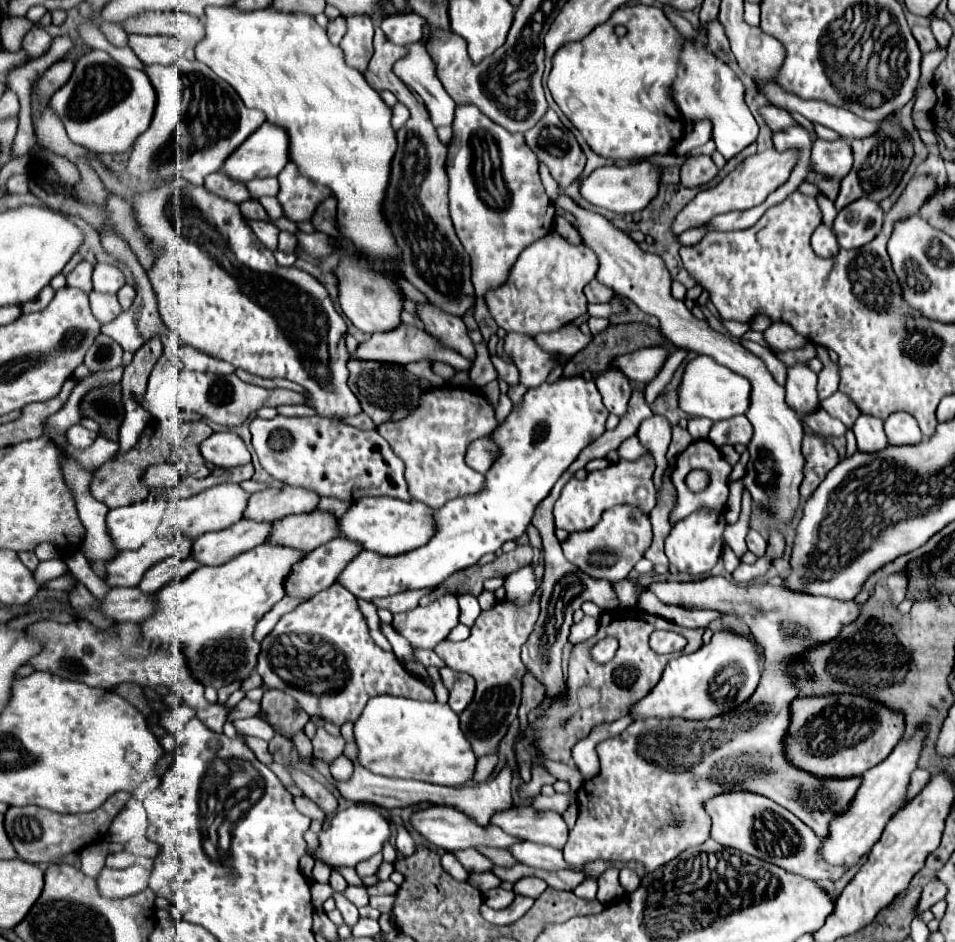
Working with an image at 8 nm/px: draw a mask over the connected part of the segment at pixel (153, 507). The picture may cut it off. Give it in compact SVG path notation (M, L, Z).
M165 498L145 500L139 504L113 508L107 514L107 532L117 552L137 550L157 530L161 520L161 508L167 508Z

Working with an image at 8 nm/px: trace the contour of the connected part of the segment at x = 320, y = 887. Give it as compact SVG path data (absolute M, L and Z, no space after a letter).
M314 883L311 886L311 900L316 912L318 912L323 903L332 896L333 889L329 884Z

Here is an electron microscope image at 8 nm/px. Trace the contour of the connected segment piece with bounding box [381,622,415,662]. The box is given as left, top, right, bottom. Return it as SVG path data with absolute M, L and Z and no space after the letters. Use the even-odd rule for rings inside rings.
M381 622L381 632L383 632L385 638L391 642L393 652L395 652L395 656L397 656L401 662L415 661L411 644L405 640L399 632L395 632L395 628L393 628L389 622Z

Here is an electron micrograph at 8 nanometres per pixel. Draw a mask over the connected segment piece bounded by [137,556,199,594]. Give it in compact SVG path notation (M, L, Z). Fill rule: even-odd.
M171 556L171 558L165 558L163 562L157 562L155 566L151 566L137 588L143 590L143 594L155 594L165 584L181 580L197 568L199 568L199 564L193 558Z

